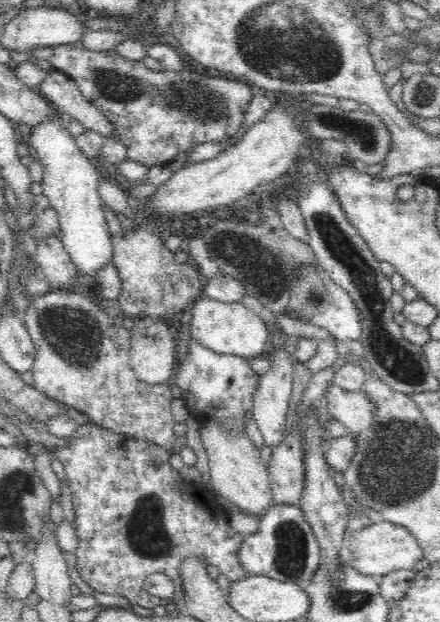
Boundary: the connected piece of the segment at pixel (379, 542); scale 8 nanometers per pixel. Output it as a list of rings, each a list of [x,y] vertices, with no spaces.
[[[383,521],[368,525],[358,531],[350,532],[344,553],[346,564],[359,574],[377,579],[397,570],[412,570],[419,560],[423,559],[422,548],[415,535],[403,526]]]

